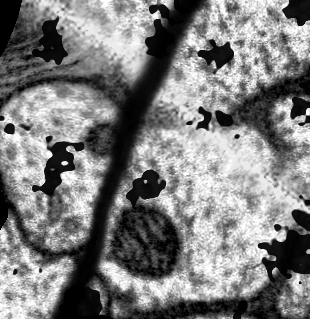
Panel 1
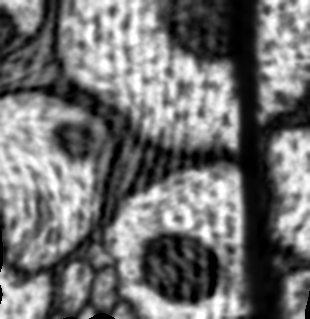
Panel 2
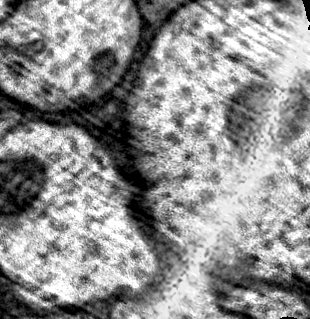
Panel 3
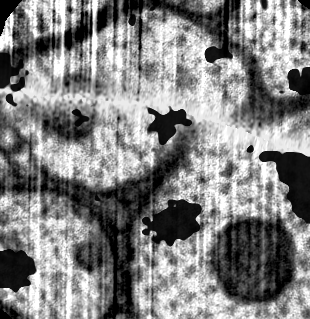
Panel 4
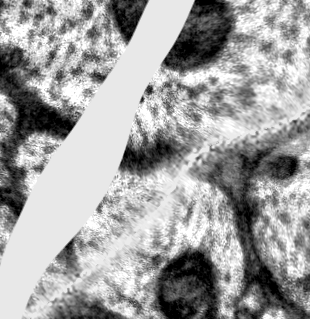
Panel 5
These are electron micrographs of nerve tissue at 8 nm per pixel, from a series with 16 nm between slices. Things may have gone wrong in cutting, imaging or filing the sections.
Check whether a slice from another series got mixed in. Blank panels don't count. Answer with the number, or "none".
none

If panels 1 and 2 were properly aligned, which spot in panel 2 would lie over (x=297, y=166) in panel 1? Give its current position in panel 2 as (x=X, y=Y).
(x=280, y=220)

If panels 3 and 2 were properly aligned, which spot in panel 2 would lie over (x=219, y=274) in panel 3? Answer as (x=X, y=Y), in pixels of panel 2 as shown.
(x=289, y=118)

